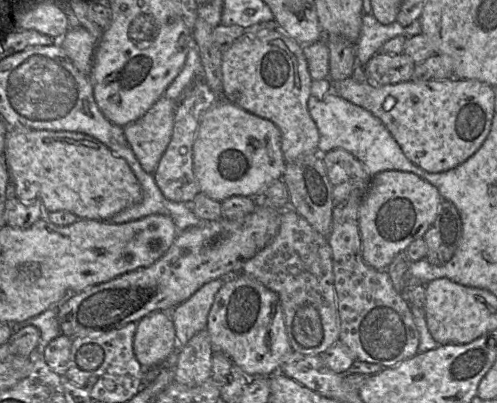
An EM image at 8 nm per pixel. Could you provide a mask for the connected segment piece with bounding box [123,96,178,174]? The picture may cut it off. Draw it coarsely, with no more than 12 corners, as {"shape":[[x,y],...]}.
{"shape":[[161,96],[123,127],[153,174],[169,144],[177,101]]}

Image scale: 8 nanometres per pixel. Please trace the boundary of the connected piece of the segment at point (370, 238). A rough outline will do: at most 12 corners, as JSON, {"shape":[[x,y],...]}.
{"shape":[[413,173],[374,175],[356,222],[365,263],[387,270],[441,200]]}

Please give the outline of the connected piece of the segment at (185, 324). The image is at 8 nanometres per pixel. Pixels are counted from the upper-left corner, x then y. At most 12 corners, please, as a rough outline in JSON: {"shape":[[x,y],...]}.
{"shape":[[227,278],[198,289],[170,311],[177,345],[207,326],[217,292]]}

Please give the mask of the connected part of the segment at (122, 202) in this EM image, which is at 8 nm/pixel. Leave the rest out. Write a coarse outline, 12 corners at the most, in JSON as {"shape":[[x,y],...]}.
{"shape":[[9,128],[16,198],[109,221],[142,200],[80,132]]}

